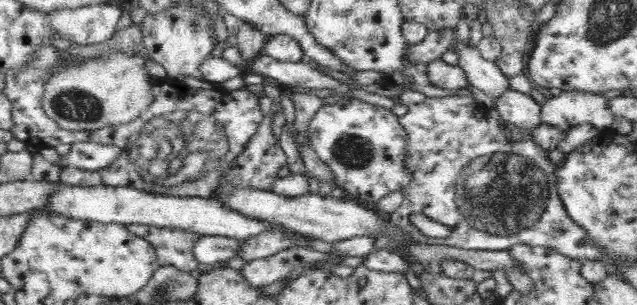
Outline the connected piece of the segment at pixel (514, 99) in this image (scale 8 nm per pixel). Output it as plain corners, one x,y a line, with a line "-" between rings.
511,88
500,91
493,97
496,113
506,122
513,123
518,128
530,128
532,131
540,125
541,104
530,94
521,93

